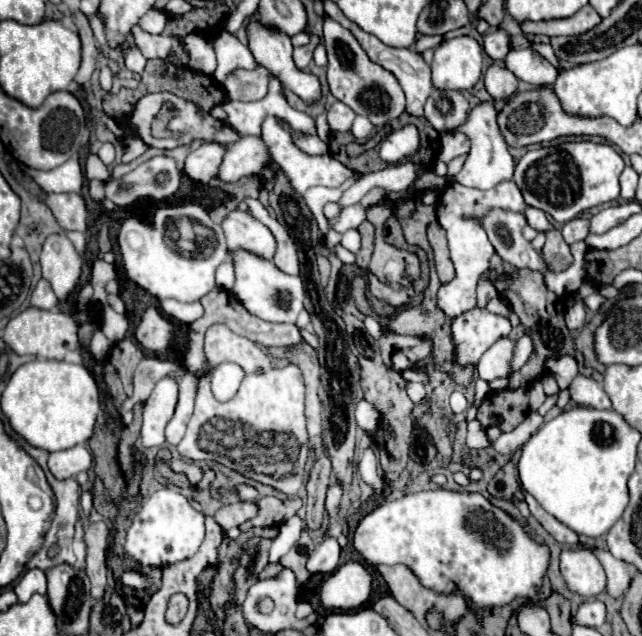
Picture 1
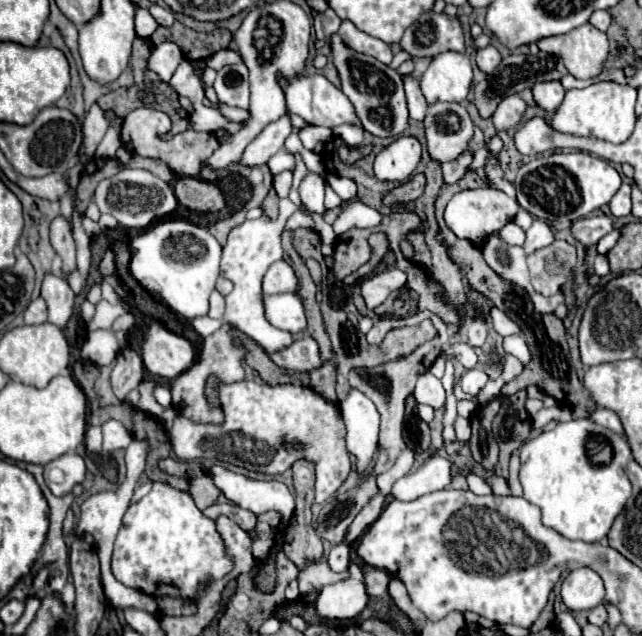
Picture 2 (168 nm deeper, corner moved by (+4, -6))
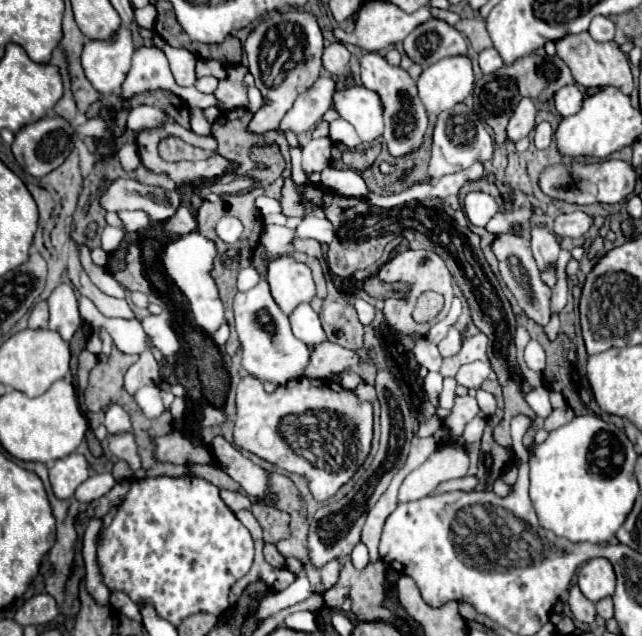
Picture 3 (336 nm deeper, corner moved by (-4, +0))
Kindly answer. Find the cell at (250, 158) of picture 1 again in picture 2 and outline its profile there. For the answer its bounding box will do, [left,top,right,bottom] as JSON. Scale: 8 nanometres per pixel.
[240,116,292,166]

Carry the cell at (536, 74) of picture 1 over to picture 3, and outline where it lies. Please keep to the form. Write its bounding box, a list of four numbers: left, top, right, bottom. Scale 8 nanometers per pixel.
[554,84,584,118]

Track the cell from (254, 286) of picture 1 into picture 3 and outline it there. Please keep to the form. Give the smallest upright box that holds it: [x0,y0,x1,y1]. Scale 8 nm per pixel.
[290,304,326,348]

